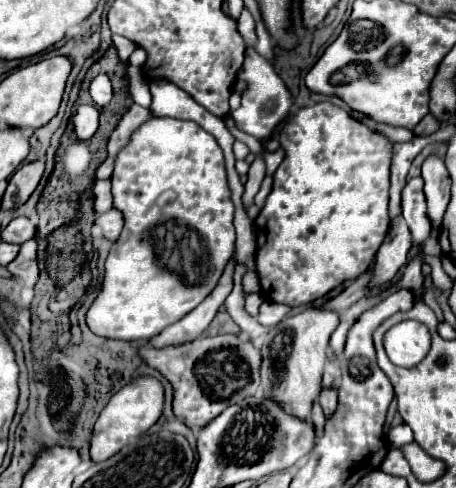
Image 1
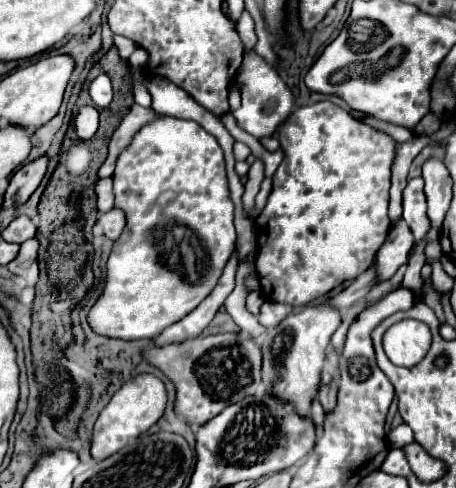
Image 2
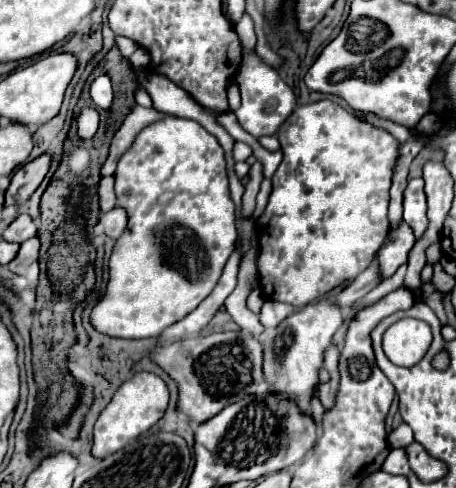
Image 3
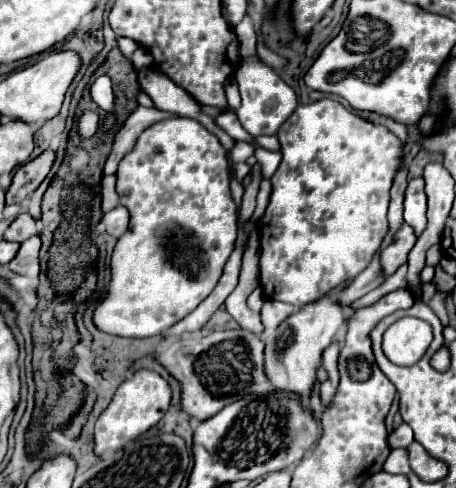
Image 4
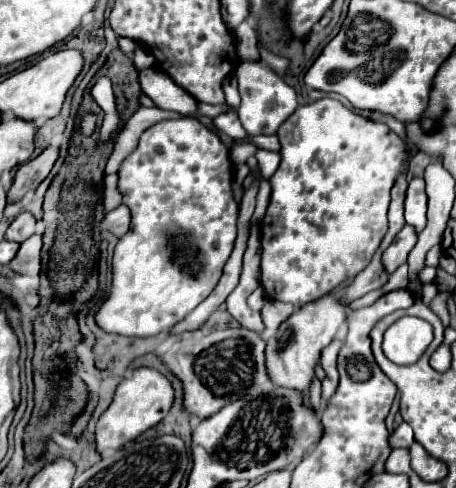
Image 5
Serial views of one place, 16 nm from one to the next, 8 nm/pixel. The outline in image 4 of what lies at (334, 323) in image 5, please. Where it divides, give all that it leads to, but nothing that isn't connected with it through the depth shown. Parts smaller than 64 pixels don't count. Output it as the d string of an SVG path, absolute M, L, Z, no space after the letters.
M324 296L314 304L306 304L296 314L288 316L284 324L278 326L278 336L268 336L264 340L264 374L276 390L286 390L296 394L302 408L308 408L312 386L316 384L316 370L322 366L322 352L332 344L338 328L344 324L342 308L330 298Z

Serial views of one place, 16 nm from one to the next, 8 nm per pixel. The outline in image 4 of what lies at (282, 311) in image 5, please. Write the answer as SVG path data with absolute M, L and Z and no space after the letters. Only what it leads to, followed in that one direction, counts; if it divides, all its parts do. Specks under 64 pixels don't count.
M266 300L260 312L260 320L266 328L276 328L282 320L286 320L294 312L292 304L276 302L276 300Z

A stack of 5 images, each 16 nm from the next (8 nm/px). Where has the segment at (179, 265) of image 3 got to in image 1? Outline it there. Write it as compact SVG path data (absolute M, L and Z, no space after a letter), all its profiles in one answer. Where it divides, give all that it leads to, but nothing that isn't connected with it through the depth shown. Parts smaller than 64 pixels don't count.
M150 118L146 120L142 126L138 126L128 144L116 154L114 160L114 170L112 170L112 204L116 210L122 212L124 216L124 228L120 238L112 244L108 258L104 262L104 280L102 280L102 288L96 294L92 306L86 312L86 324L88 328L102 338L112 338L112 340L150 340L152 336L160 334L166 326L170 326L172 322L180 320L182 316L186 316L190 310L194 310L218 284L224 266L230 262L232 254L234 254L234 204L230 198L230 188L228 188L228 178L226 178L226 168L224 168L224 154L222 148L216 144L216 140L204 132L204 128L200 128L198 124L192 122L184 122L184 120L172 120L172 118Z

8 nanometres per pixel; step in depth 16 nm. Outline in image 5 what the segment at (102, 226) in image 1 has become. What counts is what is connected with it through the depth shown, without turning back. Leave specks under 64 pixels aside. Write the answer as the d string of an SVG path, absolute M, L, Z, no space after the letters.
M118 206L118 208L114 208L112 212L106 212L102 224L104 224L104 228L106 228L110 234L114 234L114 236L120 238L120 236L126 234L128 228L130 228L130 212L128 212L128 208Z

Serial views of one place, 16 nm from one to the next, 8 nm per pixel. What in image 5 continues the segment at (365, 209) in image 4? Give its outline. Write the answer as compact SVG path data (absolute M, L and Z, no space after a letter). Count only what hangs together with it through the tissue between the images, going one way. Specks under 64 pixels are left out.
M322 98L302 104L280 126L278 138L282 144L282 162L270 178L272 196L264 218L260 220L260 286L266 298L290 302L300 308L318 300L346 280L362 272L378 250L388 232L390 188L400 172L406 170L408 142L398 138L384 124L370 122L356 112L350 112L338 100Z

